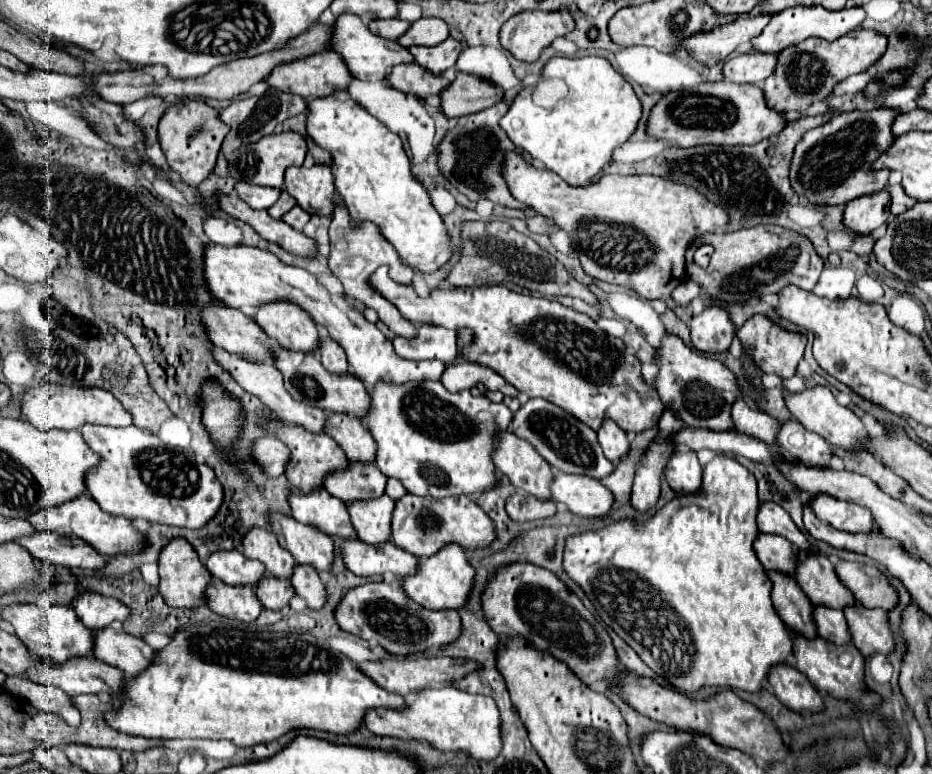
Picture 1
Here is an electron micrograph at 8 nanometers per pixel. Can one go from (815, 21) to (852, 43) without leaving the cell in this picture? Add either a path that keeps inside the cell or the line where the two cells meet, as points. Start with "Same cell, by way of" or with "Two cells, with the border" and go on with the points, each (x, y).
Two cells, with the border (786, 48), (799, 44), (811, 37), (824, 39), (825, 41), (836, 41), (838, 38), (844, 37), (846, 34), (852, 33), (852, 30), (860, 27)

